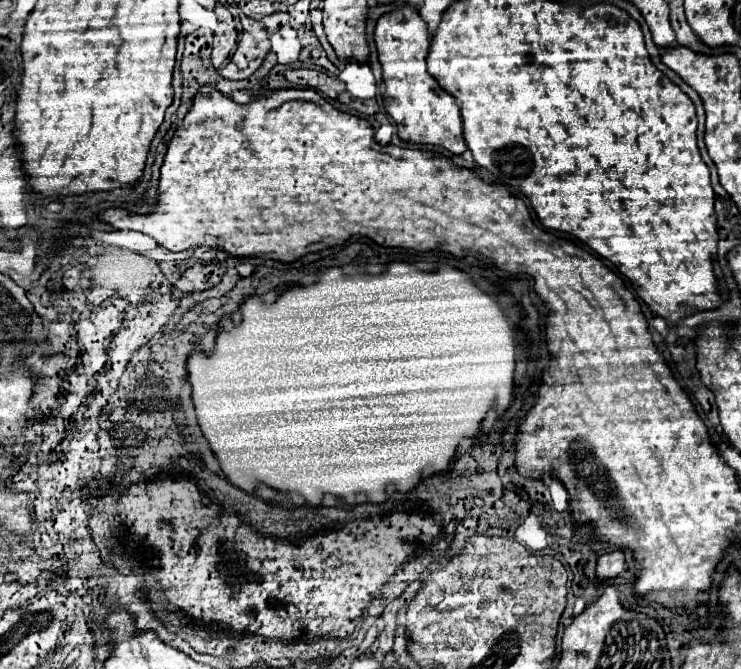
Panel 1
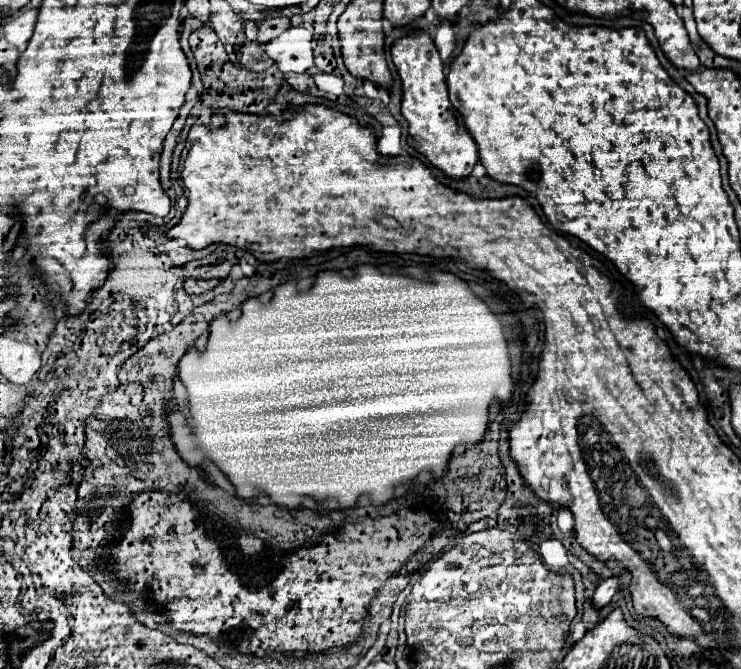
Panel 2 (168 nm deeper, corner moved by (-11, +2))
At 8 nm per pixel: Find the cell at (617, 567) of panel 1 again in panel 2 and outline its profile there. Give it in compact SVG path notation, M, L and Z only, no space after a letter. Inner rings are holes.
M609 577L609 579L603 579L599 583L599 587L595 589L595 595L593 595L593 607L595 609L603 609L605 605L611 603L615 591L619 587L619 579L617 577Z

